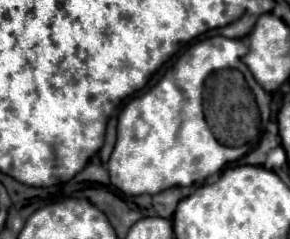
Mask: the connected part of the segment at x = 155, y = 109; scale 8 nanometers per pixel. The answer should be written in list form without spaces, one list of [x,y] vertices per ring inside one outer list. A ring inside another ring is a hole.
[[[210,37],[204,41],[194,43],[172,69],[166,71],[166,75],[156,83],[156,87],[149,88],[138,99],[132,99],[118,117],[118,141],[108,161],[108,173],[110,183],[120,189],[124,195],[154,195],[170,187],[190,187],[192,183],[204,181],[206,177],[218,173],[222,167],[226,167],[232,161],[238,161],[246,155],[248,147],[224,147],[220,145],[214,135],[210,135],[210,129],[206,127],[203,113],[203,86],[206,75],[218,69],[238,69],[242,63],[242,57],[246,55],[248,47],[240,39],[228,39],[228,37]]]

